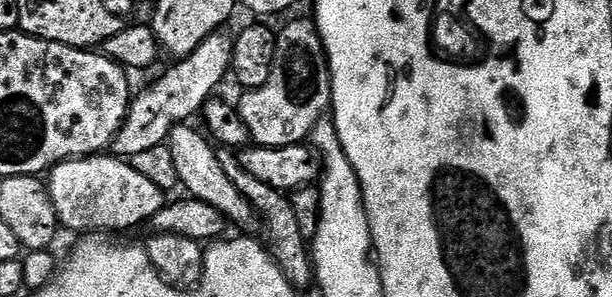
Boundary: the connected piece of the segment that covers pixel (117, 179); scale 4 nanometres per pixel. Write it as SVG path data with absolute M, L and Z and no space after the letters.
M107 156L69 158L51 167L46 184L60 223L71 230L131 230L142 222L150 223L151 217L165 204L165 191L157 188L153 180L145 180L141 172L131 167L130 161L118 156L103 157Z

